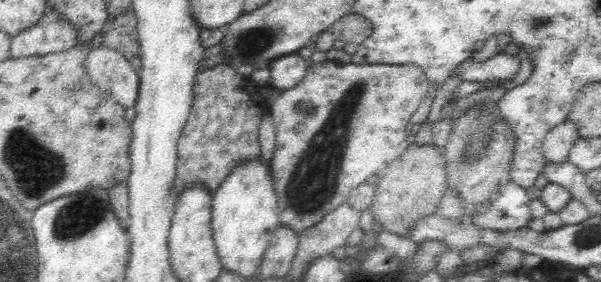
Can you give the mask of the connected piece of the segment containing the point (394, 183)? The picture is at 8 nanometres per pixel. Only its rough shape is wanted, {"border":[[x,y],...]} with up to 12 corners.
{"border":[[411,144],[367,208],[411,238],[447,189],[443,149]]}

